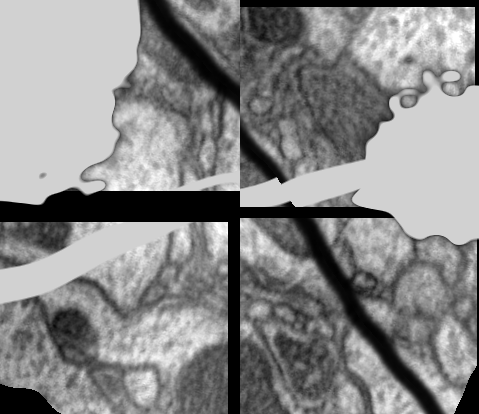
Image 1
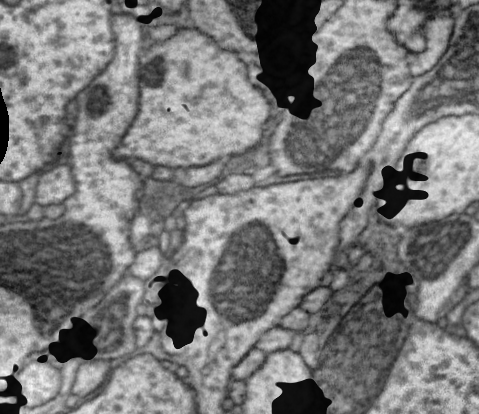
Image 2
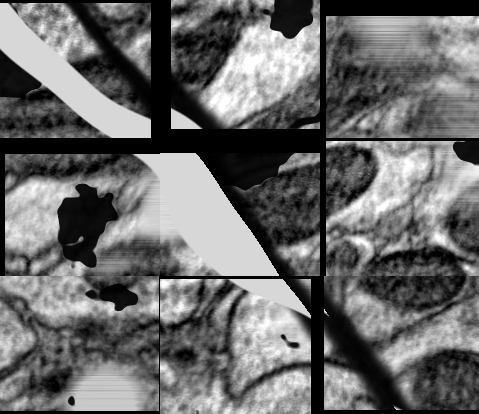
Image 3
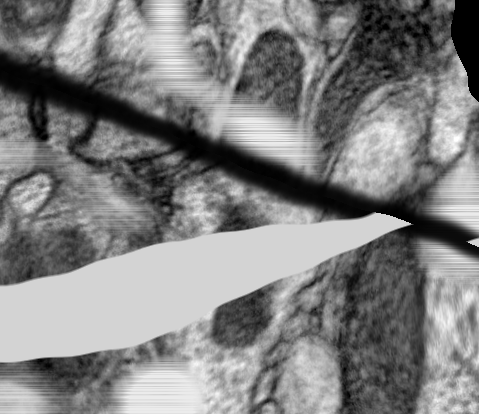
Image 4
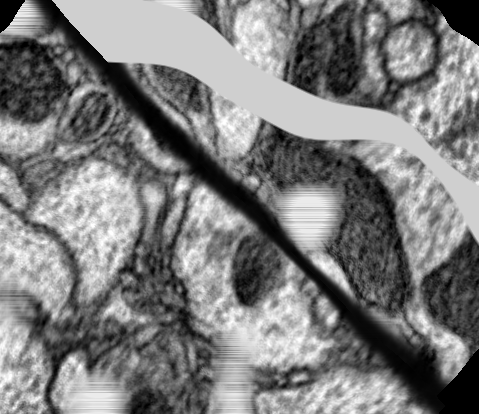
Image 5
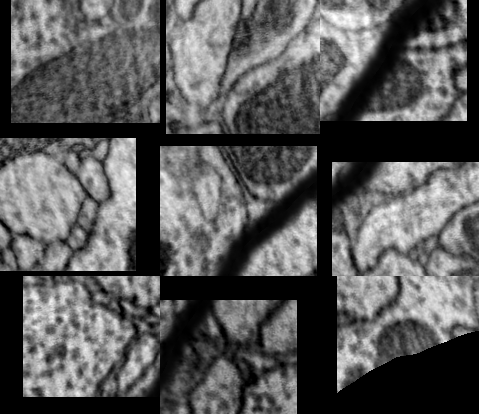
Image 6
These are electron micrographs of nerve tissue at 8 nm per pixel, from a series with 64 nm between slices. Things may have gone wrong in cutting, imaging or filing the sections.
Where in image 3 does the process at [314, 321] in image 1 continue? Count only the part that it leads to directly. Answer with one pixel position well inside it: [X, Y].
[58, 350]

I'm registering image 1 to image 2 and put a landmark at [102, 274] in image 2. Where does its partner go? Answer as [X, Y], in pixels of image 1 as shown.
[252, 356]

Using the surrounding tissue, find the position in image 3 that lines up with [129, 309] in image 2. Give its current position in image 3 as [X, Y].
[78, 359]

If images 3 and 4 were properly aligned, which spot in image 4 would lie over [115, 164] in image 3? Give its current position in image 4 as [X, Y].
[343, 314]

